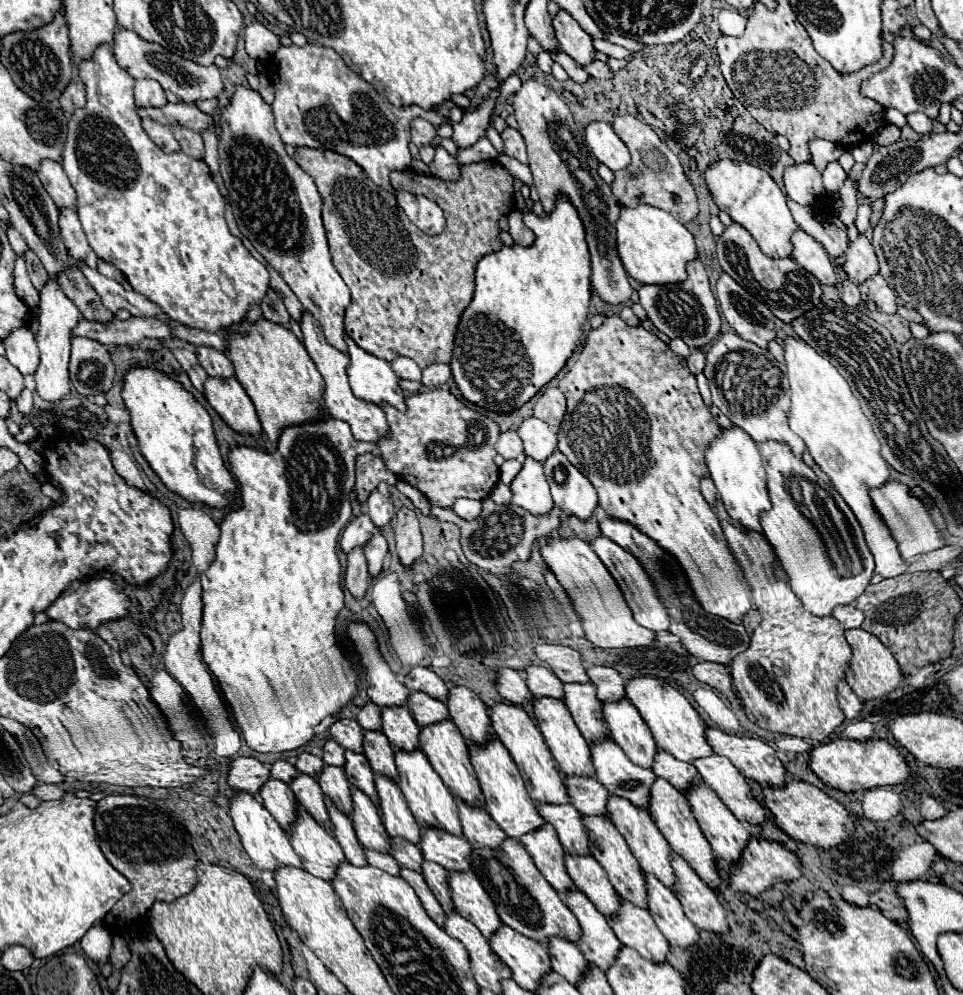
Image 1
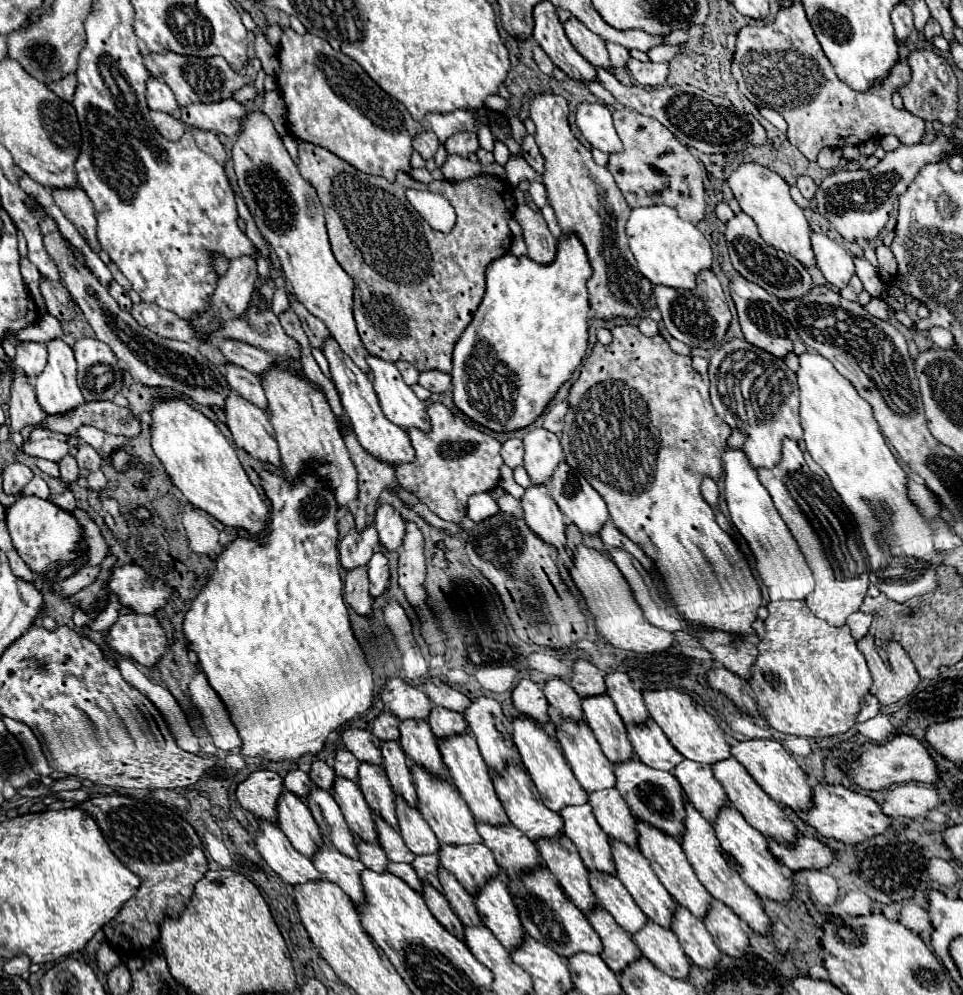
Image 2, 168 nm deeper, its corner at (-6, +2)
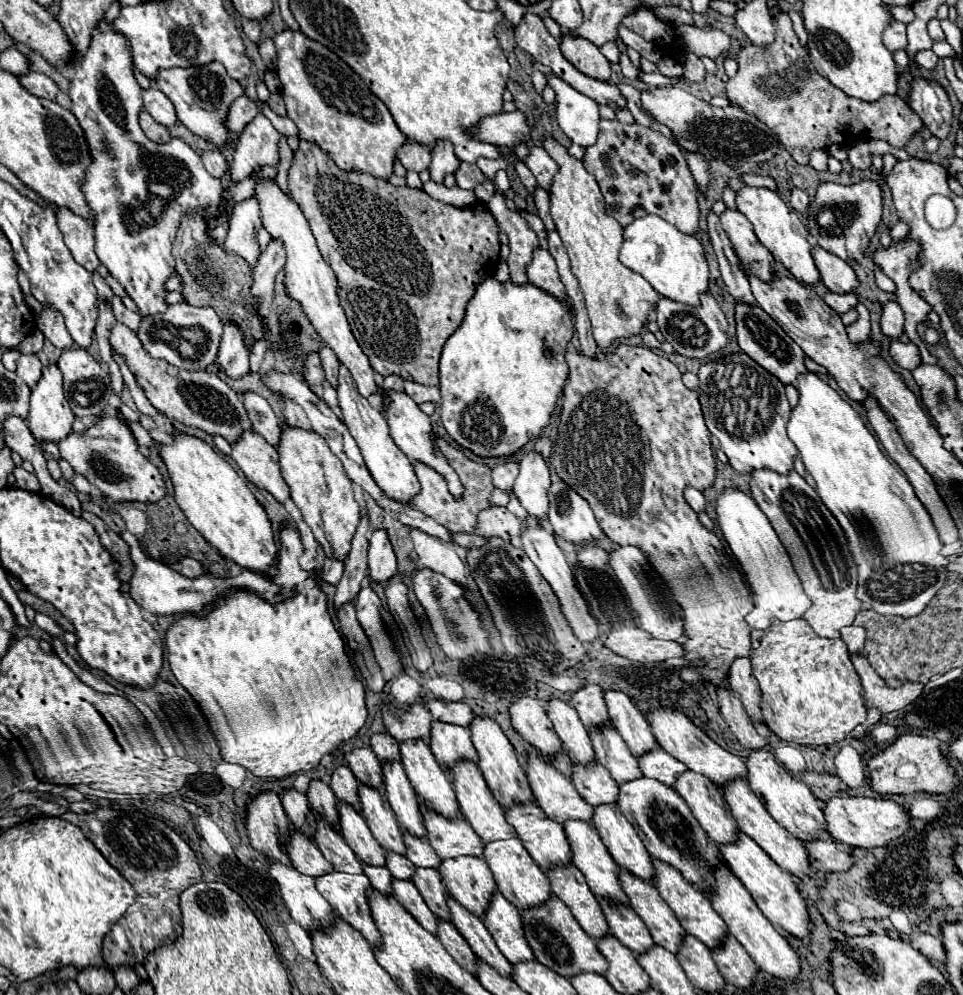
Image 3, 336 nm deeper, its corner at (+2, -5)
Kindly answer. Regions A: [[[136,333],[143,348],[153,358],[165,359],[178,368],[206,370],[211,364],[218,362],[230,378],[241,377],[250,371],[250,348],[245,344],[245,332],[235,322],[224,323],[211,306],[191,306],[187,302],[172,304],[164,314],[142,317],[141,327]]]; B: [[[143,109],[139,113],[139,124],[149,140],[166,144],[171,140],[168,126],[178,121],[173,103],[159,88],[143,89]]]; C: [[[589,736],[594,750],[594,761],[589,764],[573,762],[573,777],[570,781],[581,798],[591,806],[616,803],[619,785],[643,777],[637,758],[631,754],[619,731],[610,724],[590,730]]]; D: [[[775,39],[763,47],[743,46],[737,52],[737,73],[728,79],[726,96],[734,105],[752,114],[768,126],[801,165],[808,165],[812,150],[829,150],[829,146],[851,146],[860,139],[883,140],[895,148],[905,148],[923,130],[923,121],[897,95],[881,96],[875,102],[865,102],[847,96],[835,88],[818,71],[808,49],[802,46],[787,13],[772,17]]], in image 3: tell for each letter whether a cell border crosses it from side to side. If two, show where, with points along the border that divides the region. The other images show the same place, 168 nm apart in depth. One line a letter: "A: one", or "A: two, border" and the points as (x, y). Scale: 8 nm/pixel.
A: two, border (225, 323), (222, 328), (215, 358), (216, 361)
B: two, border (143, 109), (156, 121), (167, 127)
C: two, border (594, 761), (600, 763), (618, 785)
D: one

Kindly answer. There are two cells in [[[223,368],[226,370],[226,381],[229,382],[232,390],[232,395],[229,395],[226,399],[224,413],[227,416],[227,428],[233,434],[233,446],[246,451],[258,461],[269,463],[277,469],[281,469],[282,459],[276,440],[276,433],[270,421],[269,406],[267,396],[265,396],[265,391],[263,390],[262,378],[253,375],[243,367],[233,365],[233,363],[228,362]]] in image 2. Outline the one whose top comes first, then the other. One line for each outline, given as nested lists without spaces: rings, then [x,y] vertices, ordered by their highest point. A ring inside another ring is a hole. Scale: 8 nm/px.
[[[228,362],[223,368],[226,370],[226,381],[229,382],[232,392],[240,395],[249,403],[257,405],[259,409],[265,411],[265,414],[269,415],[269,406],[267,396],[265,396],[265,391],[263,390],[262,378],[253,375],[243,367],[233,365],[233,363]]]
[[[232,392],[226,399],[224,413],[235,448],[246,451],[258,461],[282,468],[276,433],[270,416],[263,409]]]

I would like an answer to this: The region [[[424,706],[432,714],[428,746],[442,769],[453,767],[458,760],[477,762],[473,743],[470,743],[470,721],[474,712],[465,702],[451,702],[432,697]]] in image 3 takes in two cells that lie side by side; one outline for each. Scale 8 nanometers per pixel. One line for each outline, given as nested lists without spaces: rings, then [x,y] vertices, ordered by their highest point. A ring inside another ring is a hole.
[[[432,697],[431,700],[427,700],[424,706],[431,712],[432,719],[464,726],[465,728],[469,727],[469,723],[474,717],[471,707],[461,701],[451,702]]]
[[[432,719],[428,746],[444,770],[461,759],[475,763],[478,760],[473,743],[470,743],[470,731],[464,726]]]

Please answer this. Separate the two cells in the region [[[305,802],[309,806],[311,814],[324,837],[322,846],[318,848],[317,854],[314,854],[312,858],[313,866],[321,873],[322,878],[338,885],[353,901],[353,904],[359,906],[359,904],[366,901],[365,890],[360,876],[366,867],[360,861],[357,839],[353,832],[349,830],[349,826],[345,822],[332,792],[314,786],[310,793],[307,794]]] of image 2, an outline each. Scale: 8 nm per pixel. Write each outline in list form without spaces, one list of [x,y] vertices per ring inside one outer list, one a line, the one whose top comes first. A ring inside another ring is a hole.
[[[314,786],[307,794],[305,802],[324,837],[324,842],[329,842],[339,853],[347,857],[360,860],[357,839],[349,830],[332,792]]]
[[[323,842],[317,854],[314,854],[312,863],[322,878],[338,885],[354,905],[359,906],[366,901],[360,876],[366,867],[360,860],[347,857],[339,853],[329,842]]]

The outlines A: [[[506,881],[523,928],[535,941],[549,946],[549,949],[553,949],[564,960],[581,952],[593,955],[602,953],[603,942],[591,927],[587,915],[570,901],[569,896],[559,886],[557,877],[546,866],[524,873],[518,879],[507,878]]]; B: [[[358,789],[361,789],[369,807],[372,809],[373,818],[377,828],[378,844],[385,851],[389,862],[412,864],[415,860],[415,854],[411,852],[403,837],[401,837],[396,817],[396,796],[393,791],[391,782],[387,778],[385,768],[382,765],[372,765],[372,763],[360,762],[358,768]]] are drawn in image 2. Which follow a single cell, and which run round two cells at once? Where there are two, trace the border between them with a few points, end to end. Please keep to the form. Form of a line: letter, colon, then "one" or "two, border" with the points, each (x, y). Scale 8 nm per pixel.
A: one
B: two, border (373, 815), (375, 813), (378, 814), (397, 830)

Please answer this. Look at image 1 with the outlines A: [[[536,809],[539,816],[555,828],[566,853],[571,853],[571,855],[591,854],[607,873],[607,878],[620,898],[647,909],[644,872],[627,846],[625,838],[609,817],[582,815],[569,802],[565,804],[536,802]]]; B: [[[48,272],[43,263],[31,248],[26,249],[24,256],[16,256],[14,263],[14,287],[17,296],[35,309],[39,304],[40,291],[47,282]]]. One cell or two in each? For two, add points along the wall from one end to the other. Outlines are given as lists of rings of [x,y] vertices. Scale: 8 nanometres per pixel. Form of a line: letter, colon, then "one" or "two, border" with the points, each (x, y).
A: two, border (582, 815), (582, 825), (588, 836), (587, 848), (589, 853)
B: two, border (24, 256), (30, 281), (39, 291)

